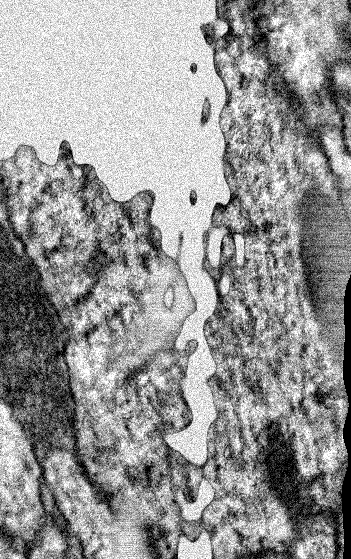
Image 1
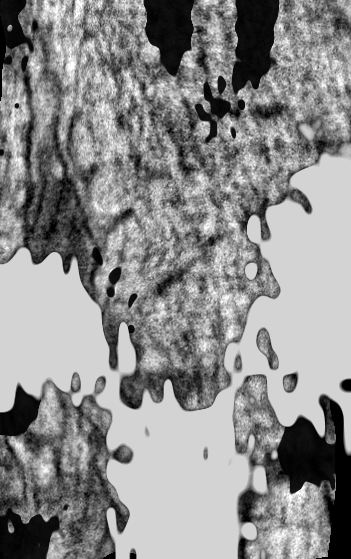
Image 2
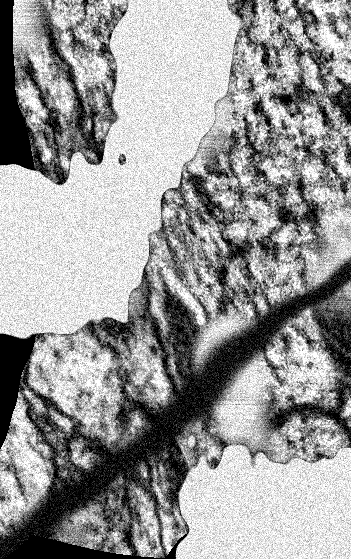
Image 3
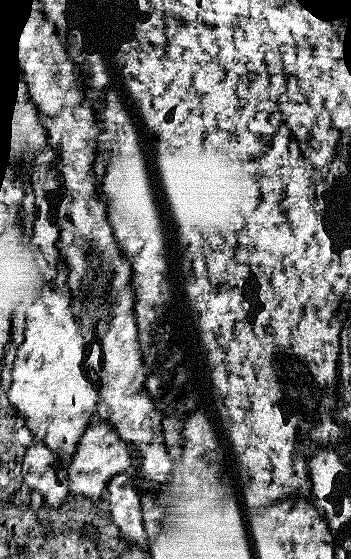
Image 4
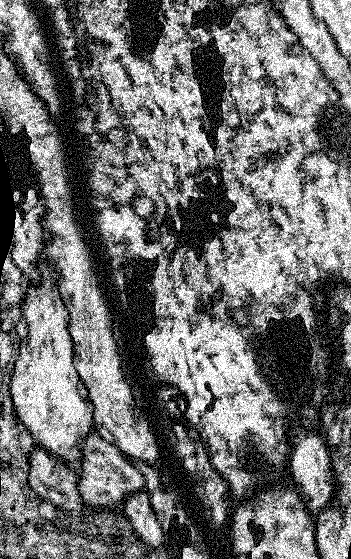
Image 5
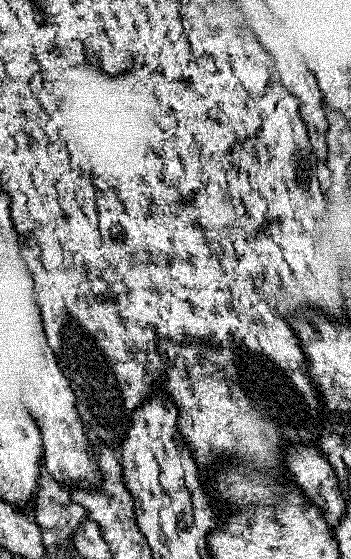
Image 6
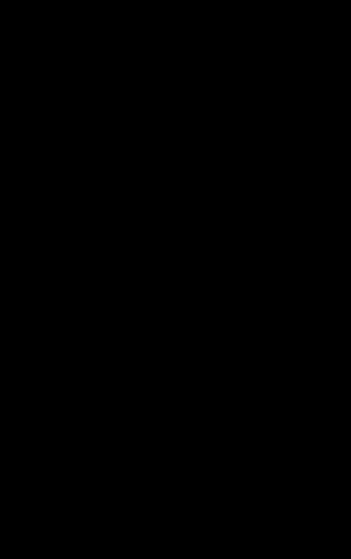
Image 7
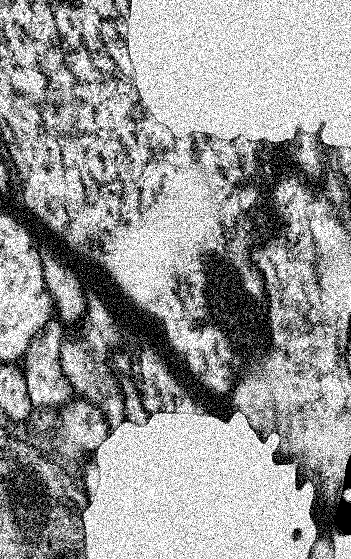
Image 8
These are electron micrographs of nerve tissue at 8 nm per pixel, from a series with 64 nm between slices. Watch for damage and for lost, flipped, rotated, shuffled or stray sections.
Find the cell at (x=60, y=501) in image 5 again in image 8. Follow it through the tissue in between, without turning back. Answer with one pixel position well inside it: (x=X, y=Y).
(x=9, y=391)

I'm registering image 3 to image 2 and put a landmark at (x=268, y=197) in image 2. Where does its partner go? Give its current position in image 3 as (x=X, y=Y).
(x=303, y=184)

